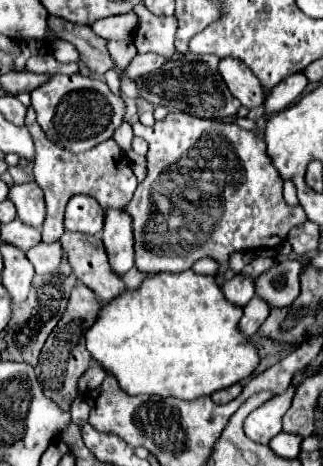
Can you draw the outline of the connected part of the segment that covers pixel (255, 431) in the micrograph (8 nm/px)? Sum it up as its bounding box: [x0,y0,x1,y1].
[244,385,296,444]

